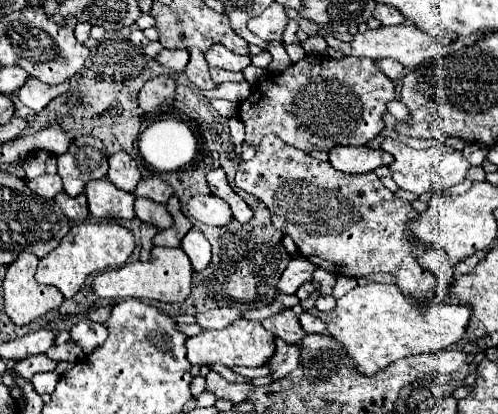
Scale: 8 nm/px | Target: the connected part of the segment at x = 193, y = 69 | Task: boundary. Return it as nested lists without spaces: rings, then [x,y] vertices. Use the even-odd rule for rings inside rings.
[[[191,49],[189,53],[191,53],[191,59],[189,59],[187,67],[185,67],[185,75],[189,77],[189,81],[195,83],[201,91],[217,87],[213,83],[213,79],[209,77],[209,65],[205,61],[205,55],[201,51],[197,51],[197,49]]]

